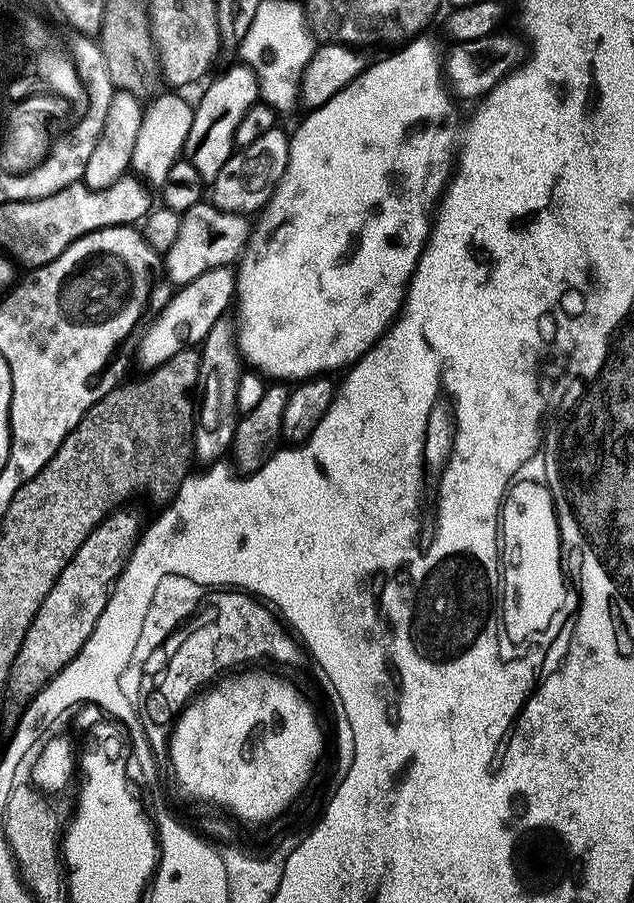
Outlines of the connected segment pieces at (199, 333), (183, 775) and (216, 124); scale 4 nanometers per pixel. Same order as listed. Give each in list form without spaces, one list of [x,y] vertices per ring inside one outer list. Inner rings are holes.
[[[231,267],[215,268],[202,278],[183,285],[180,292],[160,312],[160,317],[152,324],[152,329],[140,344],[140,364],[144,370],[161,368],[174,354],[195,349],[214,329],[215,323],[226,316],[236,299],[236,272]]]
[[[241,671],[221,679],[215,686],[209,687],[203,694],[197,695],[183,712],[180,713],[172,730],[170,741],[170,772],[180,783],[180,788],[192,800],[200,804],[213,804],[224,812],[230,812],[233,821],[240,821],[245,826],[251,824],[272,824],[279,816],[284,816],[300,800],[300,795],[312,784],[316,771],[320,768],[320,759],[324,756],[324,728],[320,725],[320,716],[314,705],[308,701],[308,696],[296,684],[291,684],[284,676],[275,676],[272,672]],[[247,804],[256,804],[256,812],[251,812]]]
[[[239,67],[230,69],[216,81],[213,79],[195,109],[196,117],[190,131],[186,158],[198,169],[198,174],[202,174],[205,185],[208,186],[216,181],[218,174],[222,174],[226,162],[230,162],[232,153],[237,151],[236,135],[238,126],[242,126],[242,118],[246,118],[249,110],[262,100],[258,74],[253,68]]]

